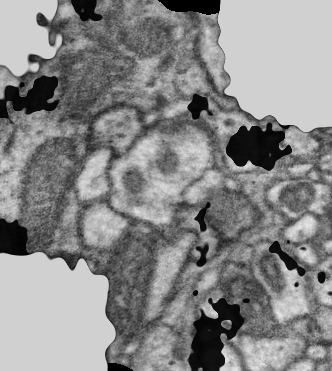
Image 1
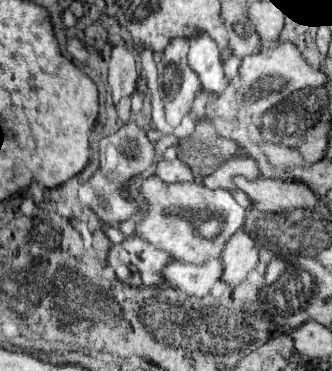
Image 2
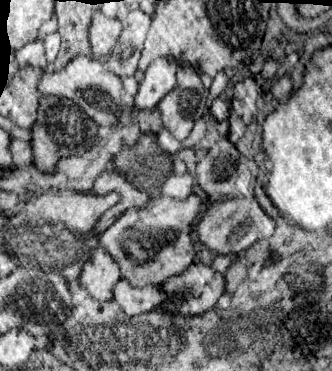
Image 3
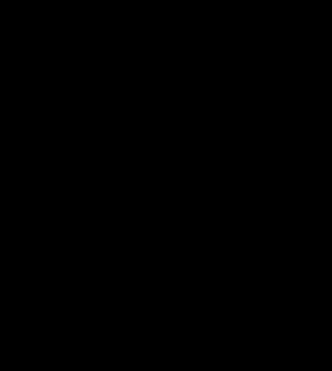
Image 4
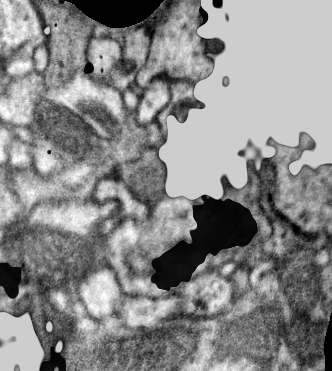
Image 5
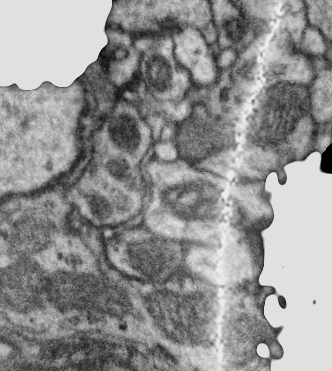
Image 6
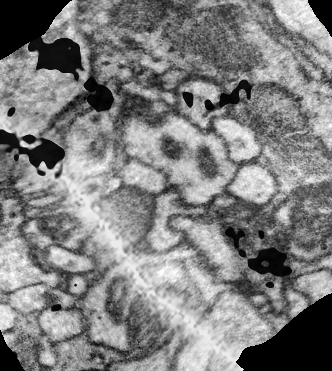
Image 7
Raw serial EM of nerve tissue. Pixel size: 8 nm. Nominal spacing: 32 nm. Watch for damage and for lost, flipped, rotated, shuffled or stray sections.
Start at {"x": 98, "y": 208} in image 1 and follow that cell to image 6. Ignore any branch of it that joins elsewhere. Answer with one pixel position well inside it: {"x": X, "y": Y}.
{"x": 238, "y": 264}

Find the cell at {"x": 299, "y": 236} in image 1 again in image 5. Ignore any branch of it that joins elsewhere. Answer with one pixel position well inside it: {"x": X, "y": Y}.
{"x": 157, "y": 98}

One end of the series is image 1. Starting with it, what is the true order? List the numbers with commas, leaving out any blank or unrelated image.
1, 7, 5, 2, 3, 6

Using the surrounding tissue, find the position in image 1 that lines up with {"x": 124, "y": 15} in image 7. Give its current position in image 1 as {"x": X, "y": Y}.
{"x": 162, "y": 37}

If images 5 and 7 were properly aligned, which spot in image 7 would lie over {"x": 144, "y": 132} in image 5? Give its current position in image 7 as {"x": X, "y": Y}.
{"x": 101, "y": 257}

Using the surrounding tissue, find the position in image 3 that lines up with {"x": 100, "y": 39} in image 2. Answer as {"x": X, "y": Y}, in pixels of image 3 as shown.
{"x": 265, "y": 76}

